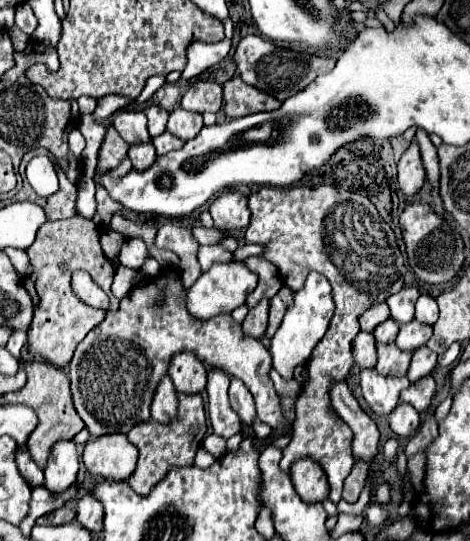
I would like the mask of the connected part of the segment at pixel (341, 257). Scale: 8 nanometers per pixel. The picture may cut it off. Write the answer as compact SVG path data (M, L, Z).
M333 185L319 187L259 187L259 191L247 197L251 209L251 223L245 231L247 245L263 245L263 257L271 261L283 279L283 283L297 291L303 287L309 271L325 275L333 287L335 315L327 333L315 345L307 359L307 381L295 403L293 439L283 449L279 463L283 473L289 473L293 461L301 457L315 459L327 473L333 503L341 501L341 489L345 477L351 473L351 429L333 411L329 391L335 383L347 379L353 365L351 341L361 331L359 315L371 305L387 301L401 291L405 277L405 261L397 247L393 229L381 219L375 205L359 193L345 191Z

